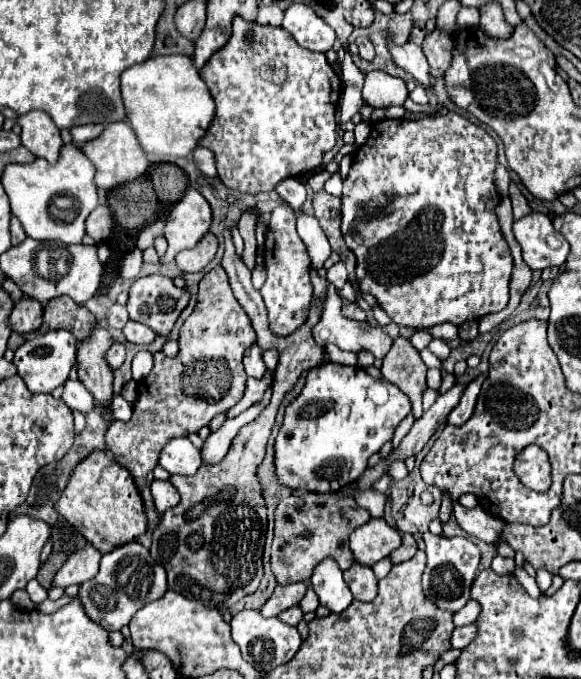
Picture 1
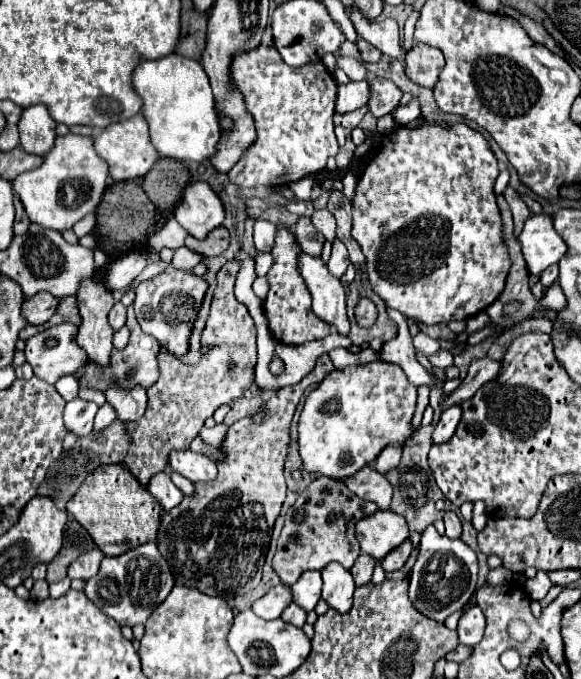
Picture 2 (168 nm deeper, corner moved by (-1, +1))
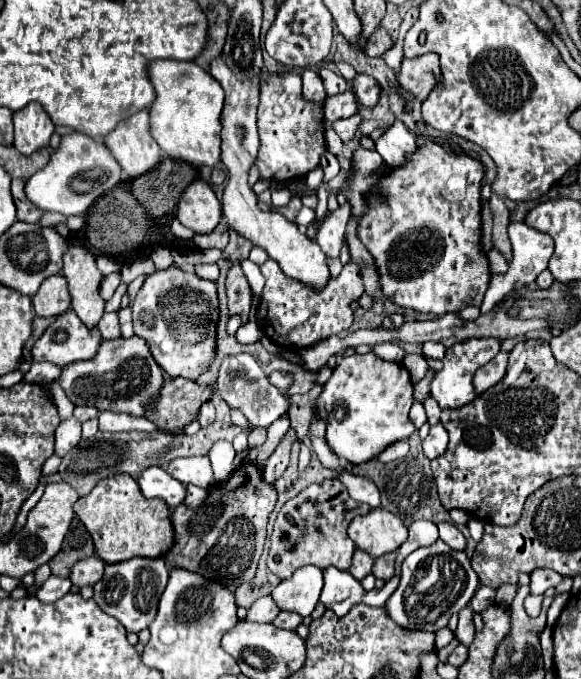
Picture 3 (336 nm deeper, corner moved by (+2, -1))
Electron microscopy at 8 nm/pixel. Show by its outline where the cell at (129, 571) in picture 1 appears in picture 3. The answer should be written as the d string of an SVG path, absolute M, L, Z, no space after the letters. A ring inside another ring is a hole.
M132 557L122 563L106 565L104 577L94 585L92 599L98 603L98 607L104 613L116 617L126 627L126 631L138 633L154 621L160 595L168 585L168 575L170 575L170 571L162 557L154 557L154 559Z

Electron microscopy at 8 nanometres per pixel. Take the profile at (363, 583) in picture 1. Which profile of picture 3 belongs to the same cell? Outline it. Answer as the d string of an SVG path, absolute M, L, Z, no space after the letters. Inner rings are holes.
M356 549L354 559L352 559L352 567L350 567L348 571L350 571L350 575L352 575L354 579L362 581L362 579L372 571L372 563L374 563L374 559L372 559L366 551Z

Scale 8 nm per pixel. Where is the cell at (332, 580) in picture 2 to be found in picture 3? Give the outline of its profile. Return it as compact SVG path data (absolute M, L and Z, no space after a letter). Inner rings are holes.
M328 567L324 569L324 589L320 601L328 609L332 609L338 617L344 617L356 603L368 603L374 607L384 606L390 599L392 591L398 589L398 581L400 581L400 569L396 569L396 575L382 589L372 589L368 593L360 585L360 581L354 579L348 571Z

